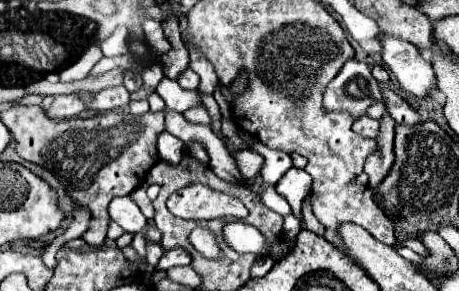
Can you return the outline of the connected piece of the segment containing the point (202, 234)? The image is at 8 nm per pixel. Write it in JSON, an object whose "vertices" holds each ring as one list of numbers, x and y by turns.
{"vertices":[[197,226,191,234,189,234,189,242,191,246,207,260,219,260,221,258,221,248,217,244,217,238,215,234,209,230,209,228,203,228,203,226]]}

